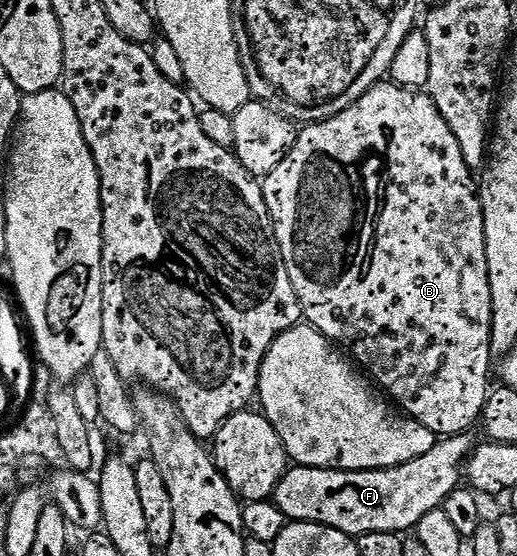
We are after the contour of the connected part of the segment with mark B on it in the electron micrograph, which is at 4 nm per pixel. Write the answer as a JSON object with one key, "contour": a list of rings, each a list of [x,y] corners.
{"contour":[[[384,80],[341,113],[332,114],[323,122],[304,125],[298,131],[291,150],[261,182],[281,256],[285,260],[285,268],[289,268],[289,280],[293,280],[306,325],[321,331],[329,341],[340,347],[351,346],[350,357],[382,387],[386,397],[398,403],[403,413],[425,424],[425,428],[432,430],[436,436],[467,434],[470,426],[480,421],[489,393],[487,381],[491,378],[493,357],[493,300],[489,284],[483,200],[480,187],[471,176],[473,170],[465,162],[461,144],[451,131],[451,125],[441,116],[431,95]]]}

